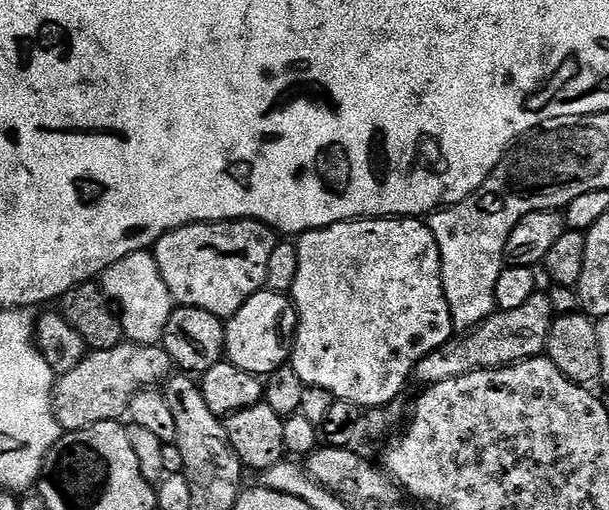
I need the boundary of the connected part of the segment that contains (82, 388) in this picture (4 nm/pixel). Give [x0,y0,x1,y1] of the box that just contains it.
[52,341,173,432]

